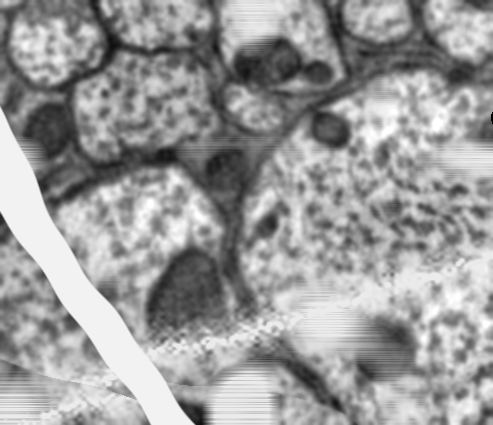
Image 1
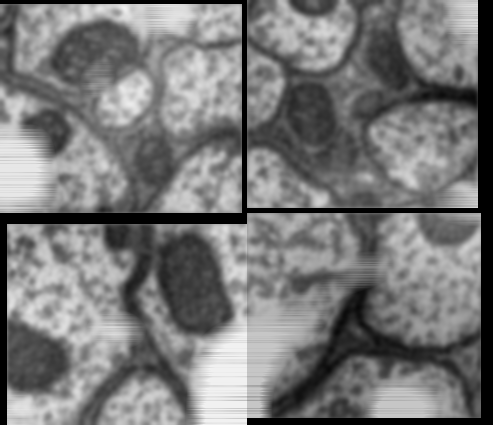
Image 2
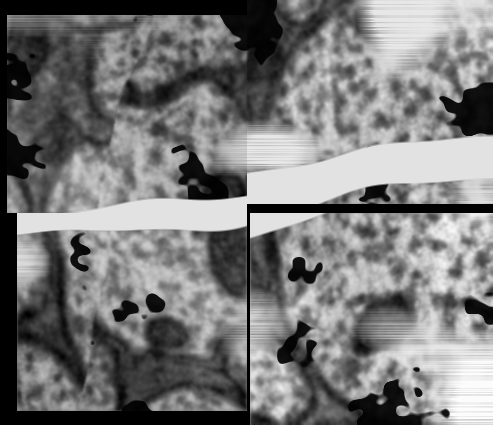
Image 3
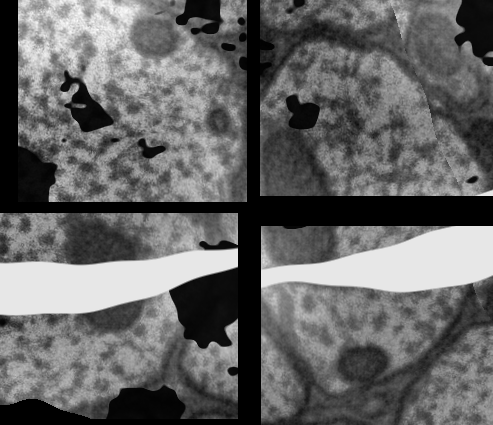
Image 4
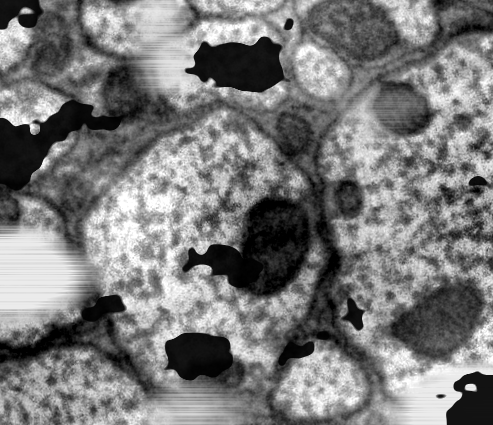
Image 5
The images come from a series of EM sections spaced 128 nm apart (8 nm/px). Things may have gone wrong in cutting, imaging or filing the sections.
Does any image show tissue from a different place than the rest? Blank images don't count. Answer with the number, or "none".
none

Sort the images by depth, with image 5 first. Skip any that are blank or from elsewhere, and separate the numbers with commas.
5, 2, 4, 1, 3

